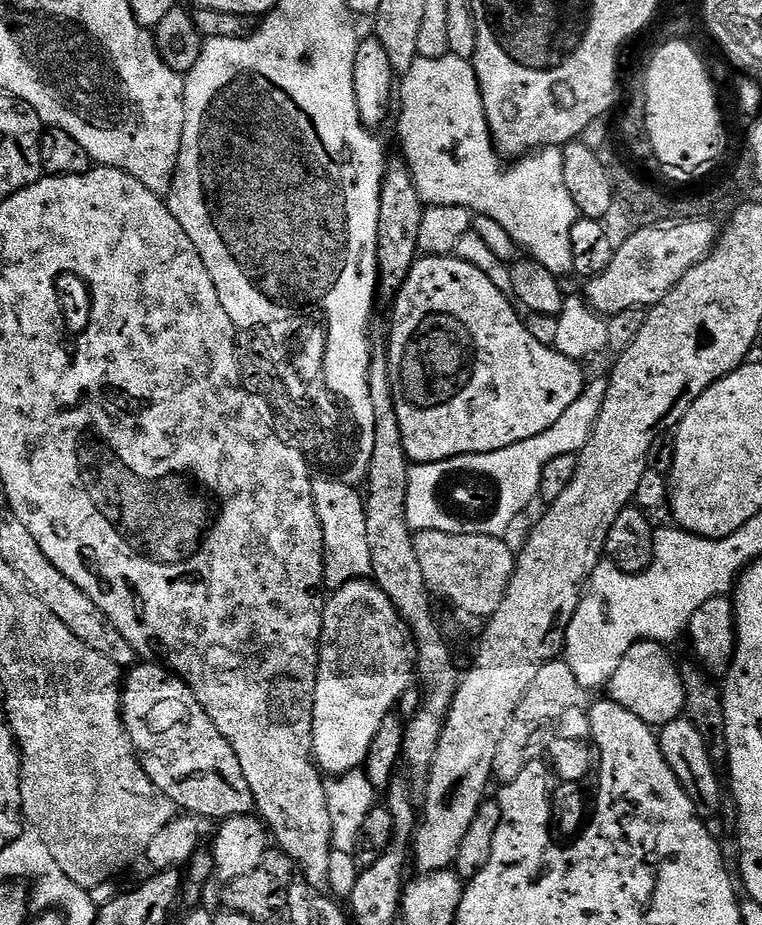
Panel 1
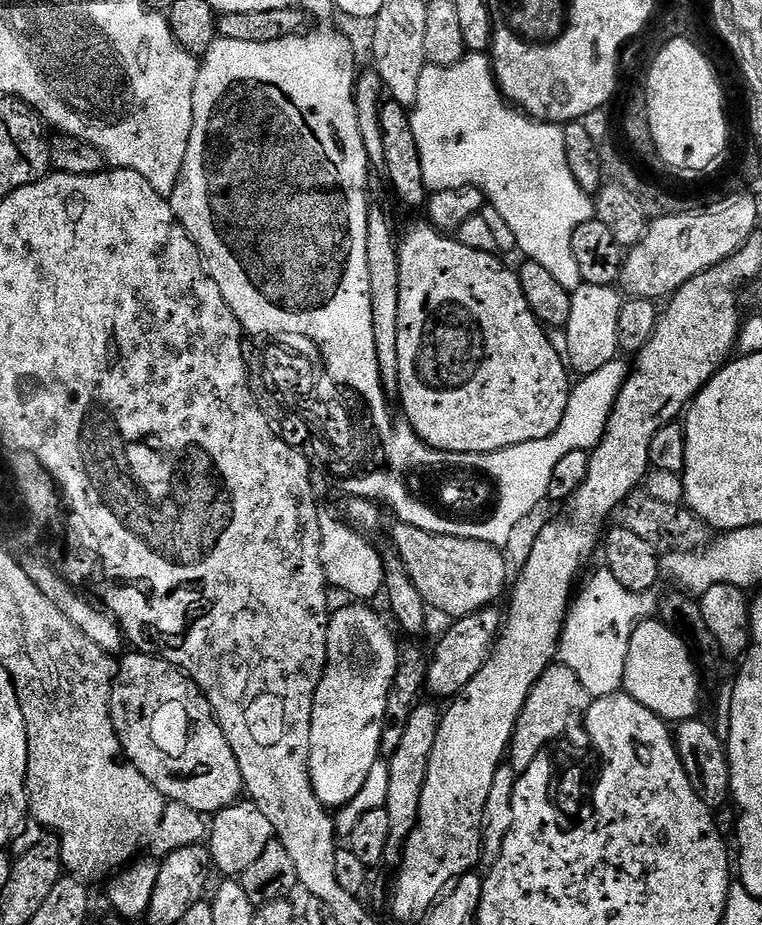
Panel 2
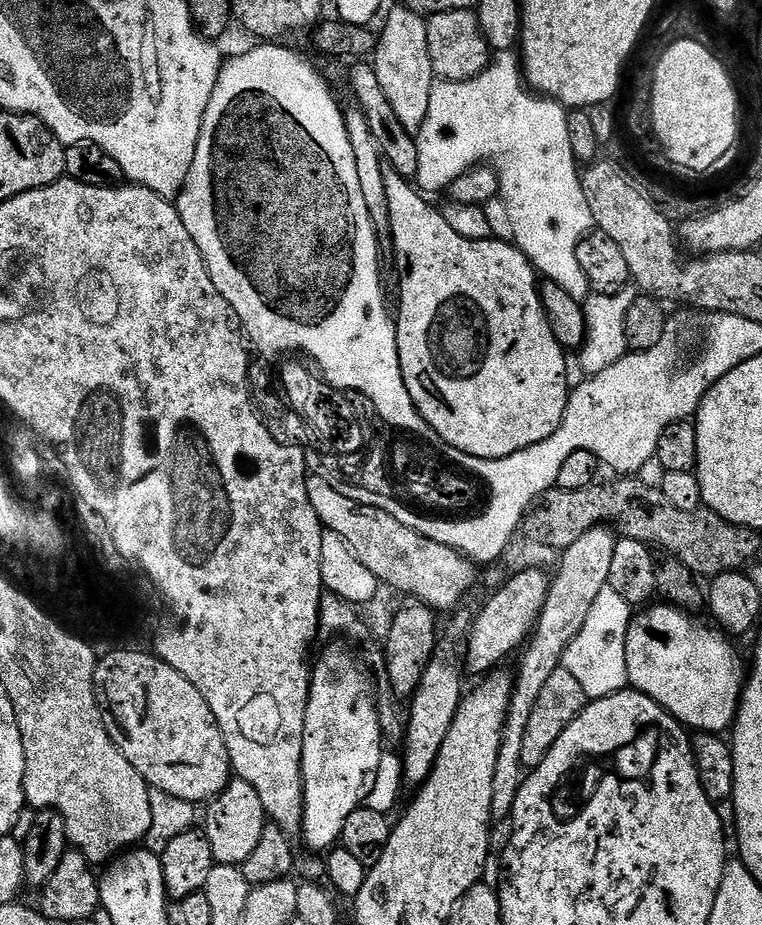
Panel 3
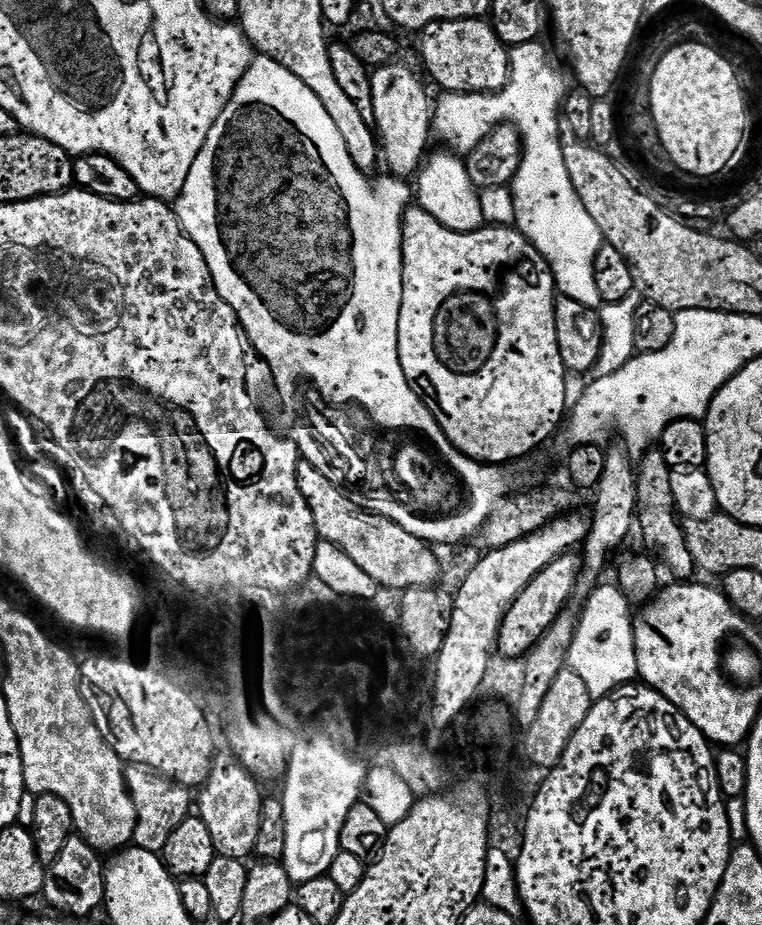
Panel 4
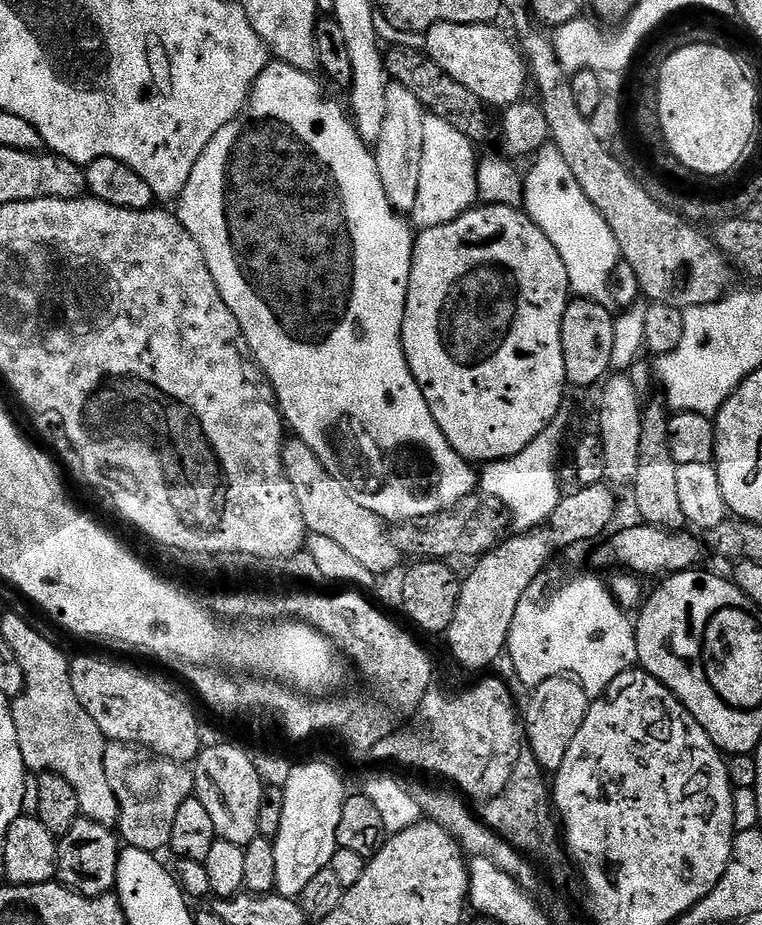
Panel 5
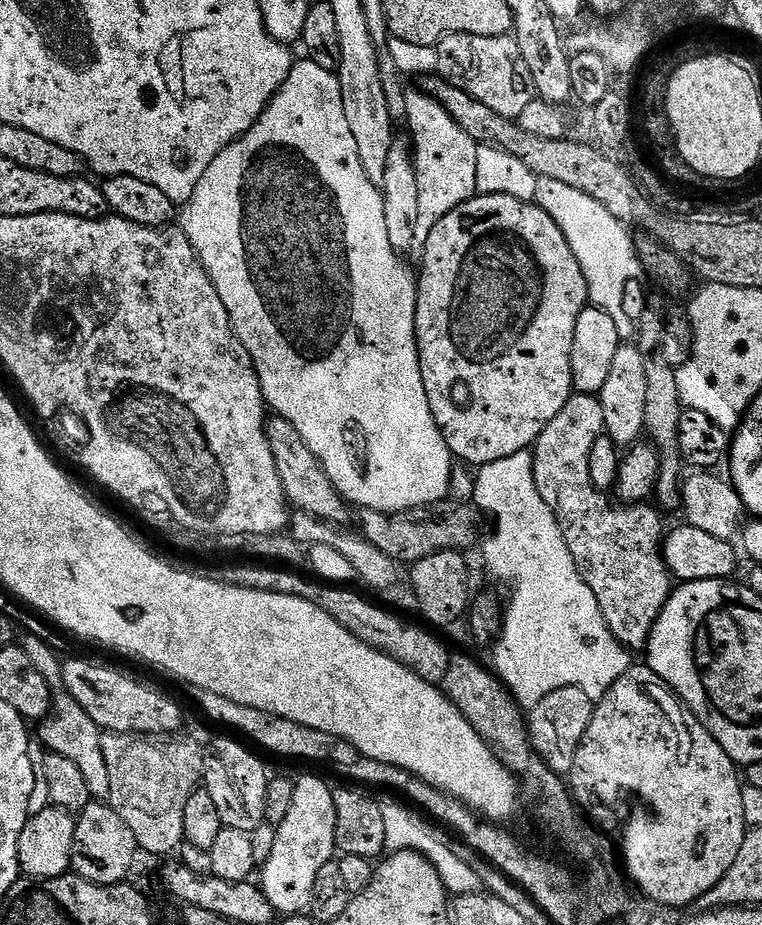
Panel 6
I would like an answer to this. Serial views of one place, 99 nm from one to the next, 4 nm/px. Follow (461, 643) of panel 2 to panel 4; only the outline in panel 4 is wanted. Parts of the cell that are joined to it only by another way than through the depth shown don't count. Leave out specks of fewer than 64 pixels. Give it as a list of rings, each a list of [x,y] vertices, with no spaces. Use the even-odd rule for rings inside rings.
[[[564,553],[530,580],[530,585],[515,599],[499,628],[497,651],[501,657],[521,659],[529,654],[567,607],[566,602],[571,601],[582,569],[583,561],[577,553]]]

